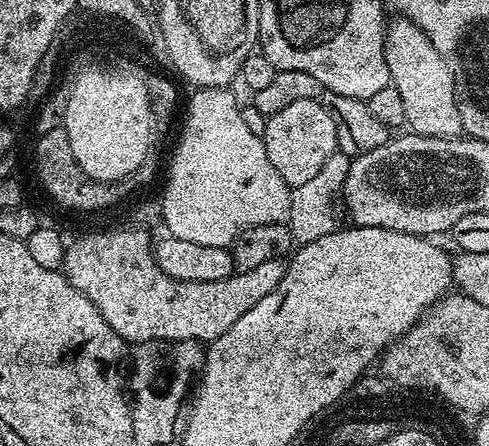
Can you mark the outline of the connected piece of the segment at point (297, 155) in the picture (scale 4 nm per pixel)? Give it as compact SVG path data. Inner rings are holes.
M296 100L296 104L288 104L288 108L269 115L261 139L268 152L268 160L272 160L272 168L280 172L280 180L284 180L291 188L307 183L327 163L330 156L339 153L336 124L332 124L332 116L328 116L325 106L318 100Z

